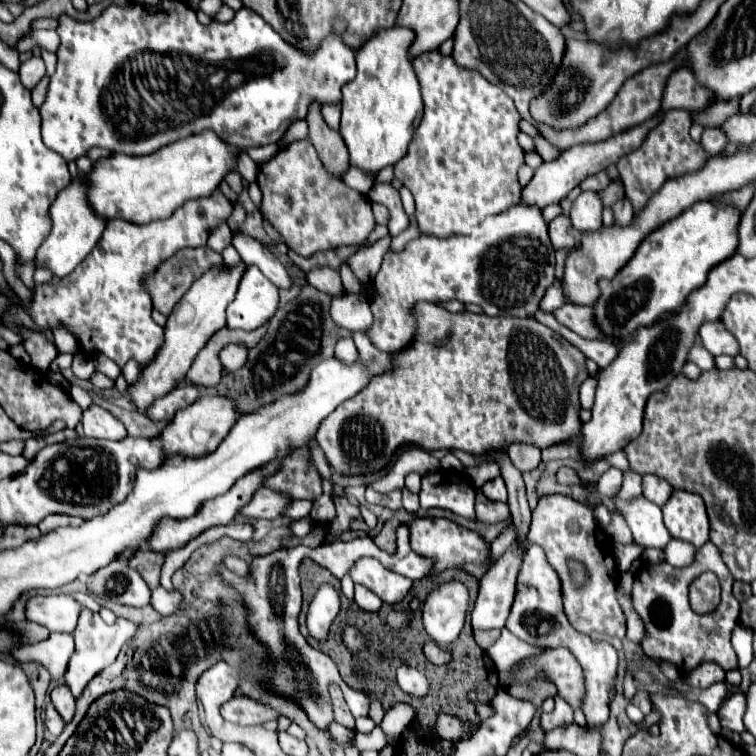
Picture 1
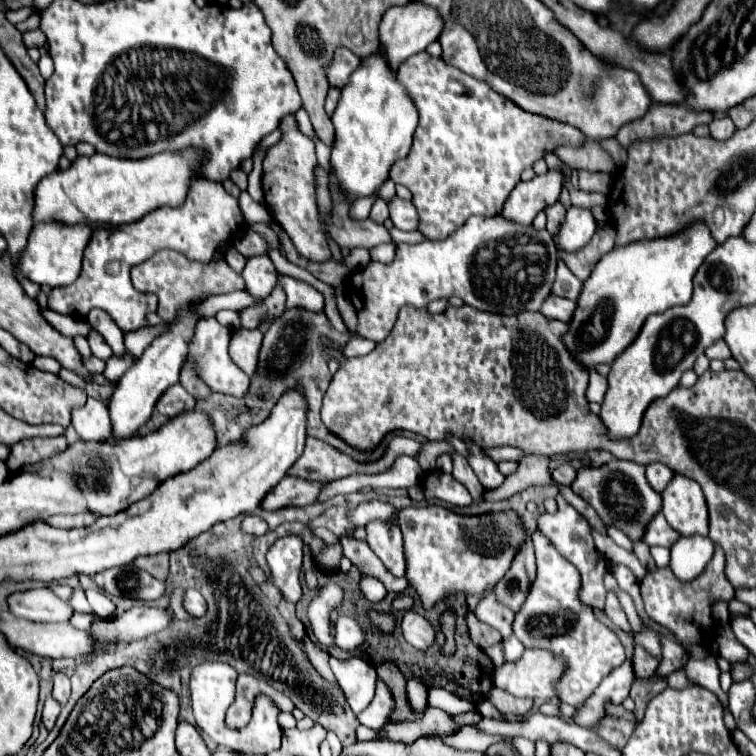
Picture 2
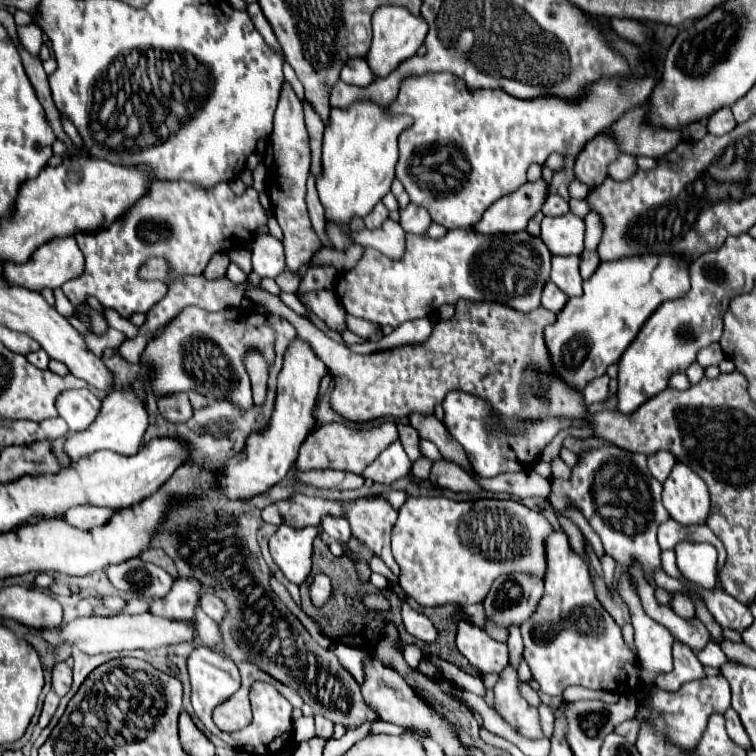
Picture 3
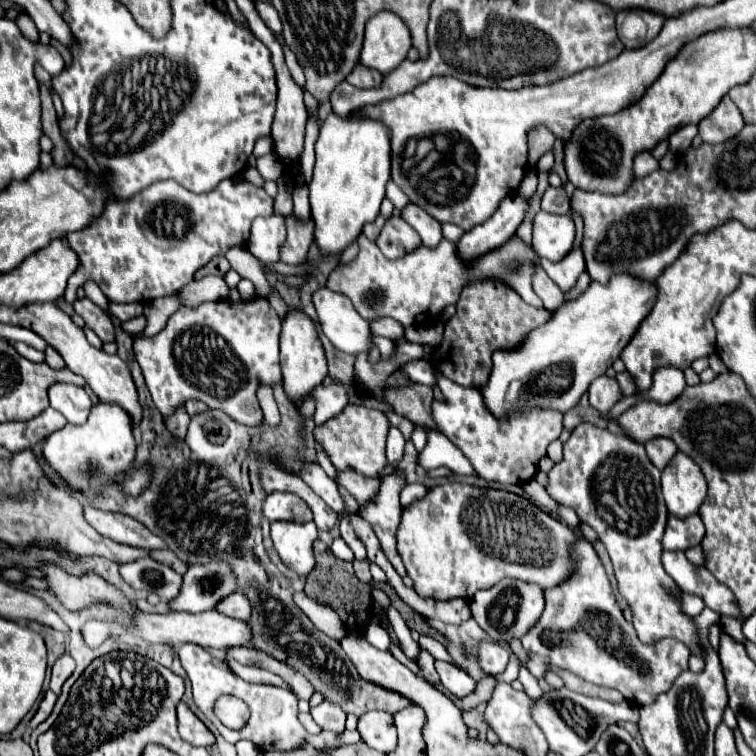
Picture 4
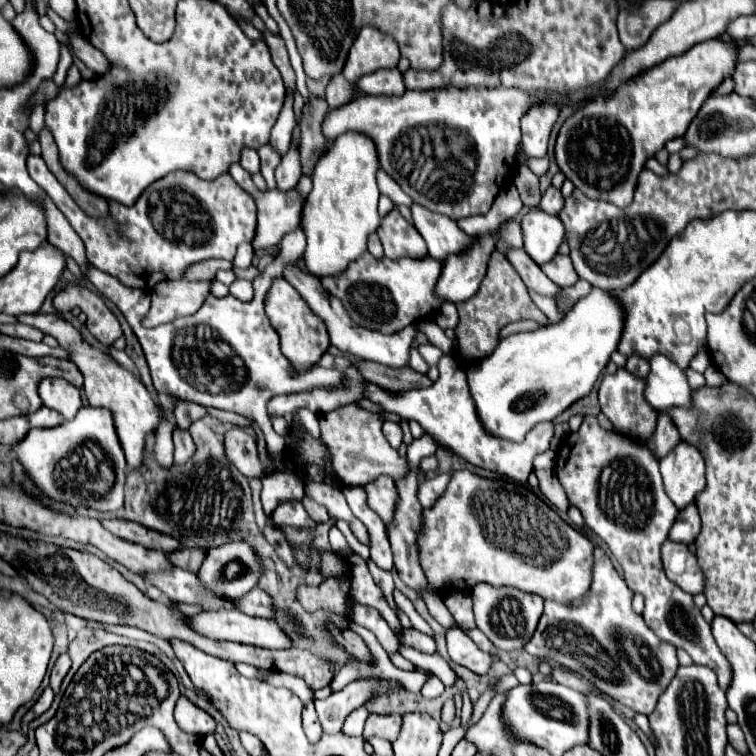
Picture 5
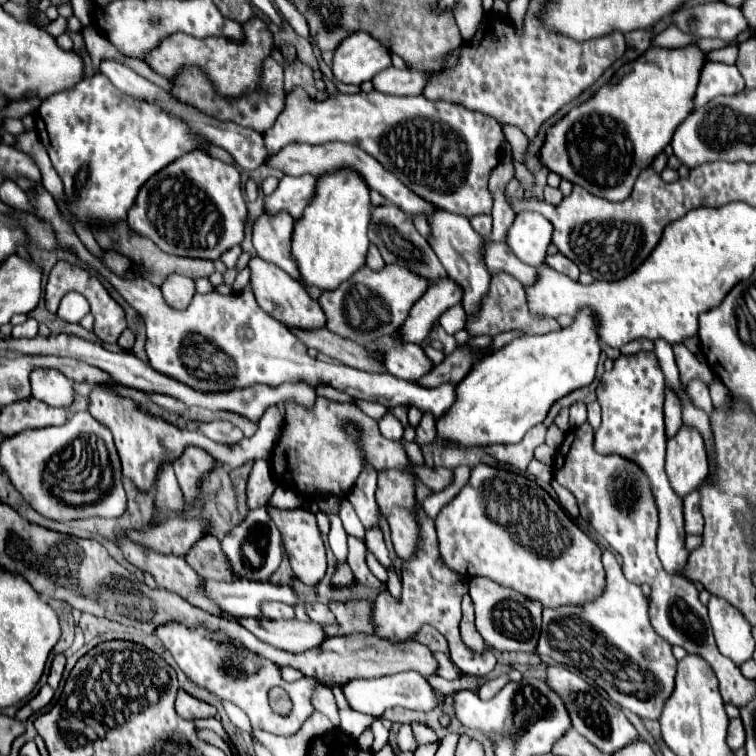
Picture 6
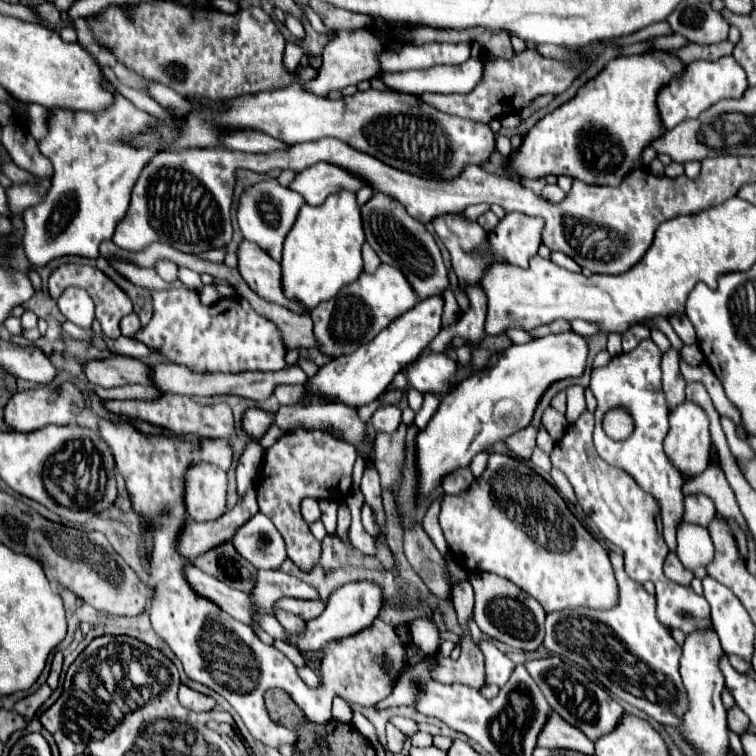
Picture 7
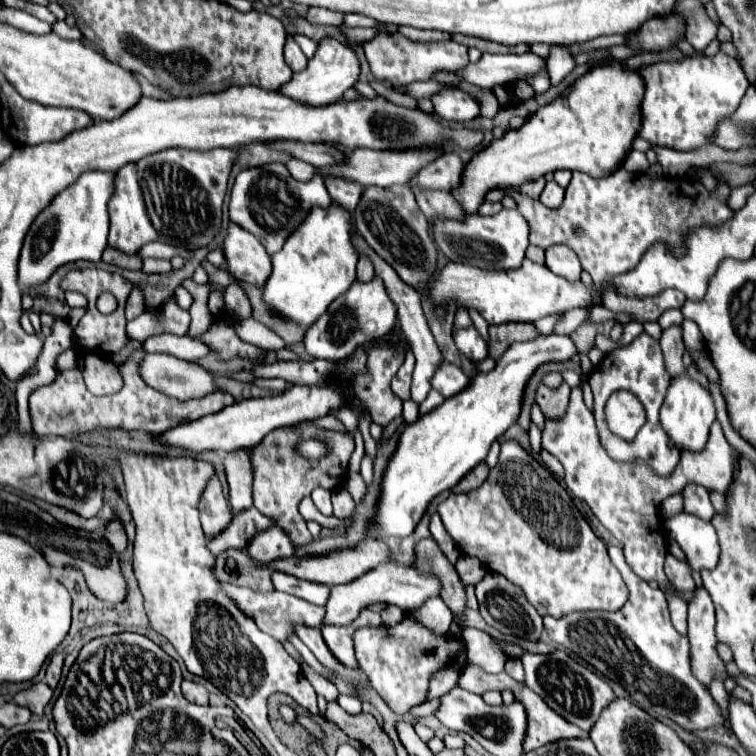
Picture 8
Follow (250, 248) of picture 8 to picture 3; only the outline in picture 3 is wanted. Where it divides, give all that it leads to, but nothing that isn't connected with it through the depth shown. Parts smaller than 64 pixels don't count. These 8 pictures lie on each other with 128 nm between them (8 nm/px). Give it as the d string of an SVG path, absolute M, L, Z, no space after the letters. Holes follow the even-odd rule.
M296 338L288 346L284 354L284 366L278 374L278 396L276 396L276 408L274 408L270 426L264 432L252 434L248 438L244 454L228 460L224 472L220 474L220 484L224 486L228 496L250 498L254 494L262 494L286 476L286 472L290 470L290 466L298 456L300 444L314 428L312 410L316 404L320 380L326 374L328 374L328 368L324 366L322 360L318 360L316 352L306 340Z

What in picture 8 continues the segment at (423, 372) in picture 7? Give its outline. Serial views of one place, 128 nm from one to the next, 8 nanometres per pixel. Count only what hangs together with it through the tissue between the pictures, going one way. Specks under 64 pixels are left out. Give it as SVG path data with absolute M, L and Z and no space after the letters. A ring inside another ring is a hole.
M444 362L440 366L440 372L436 372L436 376L432 378L432 388L438 390L444 398L456 396L468 384L470 384L470 378L458 366L454 366L450 362Z

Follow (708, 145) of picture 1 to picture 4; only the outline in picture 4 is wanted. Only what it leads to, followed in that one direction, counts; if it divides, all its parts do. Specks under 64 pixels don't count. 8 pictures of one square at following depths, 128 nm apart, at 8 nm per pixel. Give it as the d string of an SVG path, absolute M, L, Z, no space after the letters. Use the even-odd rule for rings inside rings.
M728 96L720 100L720 104L698 124L698 136L708 144L722 144L732 136L740 134L746 126L744 116L736 104Z

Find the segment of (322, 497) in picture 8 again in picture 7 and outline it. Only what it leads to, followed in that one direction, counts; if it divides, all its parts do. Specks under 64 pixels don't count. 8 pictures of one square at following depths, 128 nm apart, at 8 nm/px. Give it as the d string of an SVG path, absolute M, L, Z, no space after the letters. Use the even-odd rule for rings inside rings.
M320 500L320 510L322 510L322 522L328 530L328 534L336 532L336 502L334 500Z

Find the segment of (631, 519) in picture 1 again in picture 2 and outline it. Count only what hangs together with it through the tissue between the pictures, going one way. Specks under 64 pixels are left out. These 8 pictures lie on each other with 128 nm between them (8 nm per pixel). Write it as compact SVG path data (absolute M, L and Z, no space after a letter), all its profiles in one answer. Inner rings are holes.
M658 512L652 518L652 522L648 524L646 534L644 534L644 542L648 546L664 546L664 548L670 548L678 538L680 538L680 534L666 522L662 512Z

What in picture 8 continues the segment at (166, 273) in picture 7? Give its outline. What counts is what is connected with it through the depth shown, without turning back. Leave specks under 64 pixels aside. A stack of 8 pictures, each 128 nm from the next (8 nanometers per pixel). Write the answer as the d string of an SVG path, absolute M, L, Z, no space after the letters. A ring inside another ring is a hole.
M144 258L142 260L142 272L154 274L154 272L170 272L170 260L158 260L158 258Z

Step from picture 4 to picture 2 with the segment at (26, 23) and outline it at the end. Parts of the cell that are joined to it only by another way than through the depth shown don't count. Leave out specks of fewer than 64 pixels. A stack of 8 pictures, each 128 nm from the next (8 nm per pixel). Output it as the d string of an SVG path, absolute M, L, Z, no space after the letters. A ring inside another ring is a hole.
M30 30L30 32L24 32L22 36L24 36L24 44L26 44L28 48L32 48L32 46L42 48L42 46L46 44L46 36L44 36L40 30Z

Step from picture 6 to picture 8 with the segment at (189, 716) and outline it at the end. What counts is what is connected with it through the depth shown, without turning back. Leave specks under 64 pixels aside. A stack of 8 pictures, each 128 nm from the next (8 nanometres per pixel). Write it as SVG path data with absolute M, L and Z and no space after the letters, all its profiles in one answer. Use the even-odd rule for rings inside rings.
M184 680L182 682L182 694L188 702L194 702L194 704L208 704L208 692L202 684L196 684L192 680Z

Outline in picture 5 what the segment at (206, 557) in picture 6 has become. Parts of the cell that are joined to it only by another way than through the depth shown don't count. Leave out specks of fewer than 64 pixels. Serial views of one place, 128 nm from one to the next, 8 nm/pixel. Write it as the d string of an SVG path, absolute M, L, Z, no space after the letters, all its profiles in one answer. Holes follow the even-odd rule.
M182 548L170 554L170 560L174 562L174 566L194 574L200 570L204 558L206 558L206 548Z

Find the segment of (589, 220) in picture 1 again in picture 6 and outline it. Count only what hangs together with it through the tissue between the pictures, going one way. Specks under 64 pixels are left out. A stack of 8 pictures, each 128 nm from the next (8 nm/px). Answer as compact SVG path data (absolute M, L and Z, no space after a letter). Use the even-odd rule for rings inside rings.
M520 212L508 228L506 244L524 262L536 268L544 262L546 246L550 244L552 224L536 212Z

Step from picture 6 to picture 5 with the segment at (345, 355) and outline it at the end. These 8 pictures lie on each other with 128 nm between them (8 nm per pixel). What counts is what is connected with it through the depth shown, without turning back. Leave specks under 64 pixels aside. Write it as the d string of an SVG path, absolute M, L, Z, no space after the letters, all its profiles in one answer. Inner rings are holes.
M356 362L352 364L368 382L374 382L386 390L394 390L394 392L402 392L402 390L410 390L410 388L428 388L434 382L428 378L428 374L420 374L412 368L384 368L382 364L376 362Z

